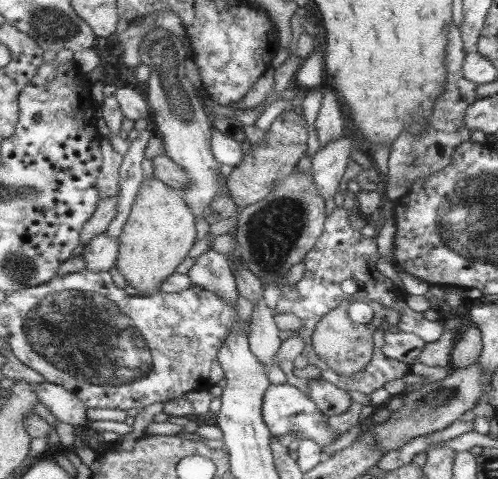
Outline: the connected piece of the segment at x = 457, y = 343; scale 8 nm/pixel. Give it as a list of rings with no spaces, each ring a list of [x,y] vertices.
[[[469,324],[467,329],[454,341],[450,352],[450,369],[458,370],[467,365],[471,366],[473,362],[478,362],[481,349],[480,331],[475,324],[471,326]]]

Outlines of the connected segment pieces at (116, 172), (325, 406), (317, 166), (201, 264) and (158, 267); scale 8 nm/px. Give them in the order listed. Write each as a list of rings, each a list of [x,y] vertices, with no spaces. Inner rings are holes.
[[[100,139],[102,152],[104,153],[105,164],[101,169],[101,176],[97,182],[97,189],[100,190],[100,200],[117,198],[121,186],[120,170],[124,163],[123,154],[113,150],[113,144],[109,139]]]
[[[312,380],[307,383],[308,396],[316,403],[324,417],[330,417],[347,410],[352,400],[347,391],[323,380]]]
[[[347,134],[317,149],[311,157],[311,178],[322,200],[333,197],[349,162],[353,138]]]
[[[209,250],[194,259],[193,267],[187,272],[189,282],[214,292],[222,301],[235,305],[235,282],[225,256]]]
[[[157,177],[144,178],[136,193],[132,214],[120,237],[120,256],[116,269],[124,276],[137,294],[153,294],[164,280],[173,275],[175,268],[188,256],[195,240],[195,224],[188,203],[159,181]]]

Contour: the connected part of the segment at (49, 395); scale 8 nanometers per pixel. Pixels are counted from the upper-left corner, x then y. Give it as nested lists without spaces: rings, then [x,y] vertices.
[[[47,380],[35,384],[41,403],[61,422],[73,426],[87,426],[89,408],[80,398],[60,384]]]

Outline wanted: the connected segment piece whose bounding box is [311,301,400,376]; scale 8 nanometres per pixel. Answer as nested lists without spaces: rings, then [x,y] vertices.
[[[341,301],[335,308],[329,310],[317,322],[311,336],[311,346],[313,346],[314,352],[329,368],[339,372],[341,376],[349,376],[355,374],[355,372],[361,372],[365,368],[365,364],[371,358],[373,328],[383,324],[383,320],[385,320],[387,325],[397,325],[400,316],[395,309],[383,305],[380,310],[381,314],[373,316],[371,323],[355,326],[355,324],[346,320],[345,307],[347,303],[348,301]]]

